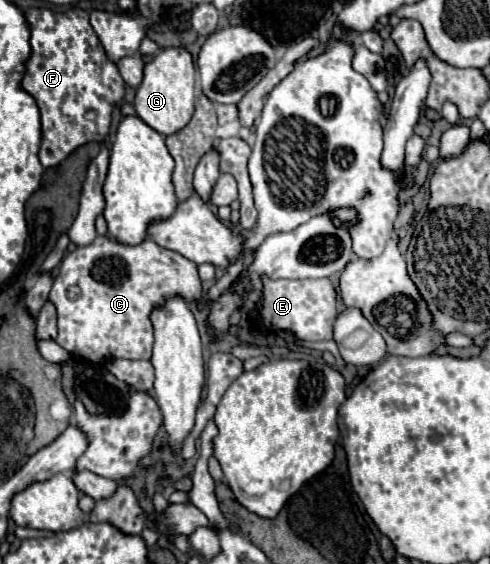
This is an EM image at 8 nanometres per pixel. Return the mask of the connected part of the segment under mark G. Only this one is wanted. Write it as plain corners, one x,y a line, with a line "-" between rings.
164,48
144,68
144,80
136,90
134,108
142,122
162,136
186,128
196,106
196,68
186,48

